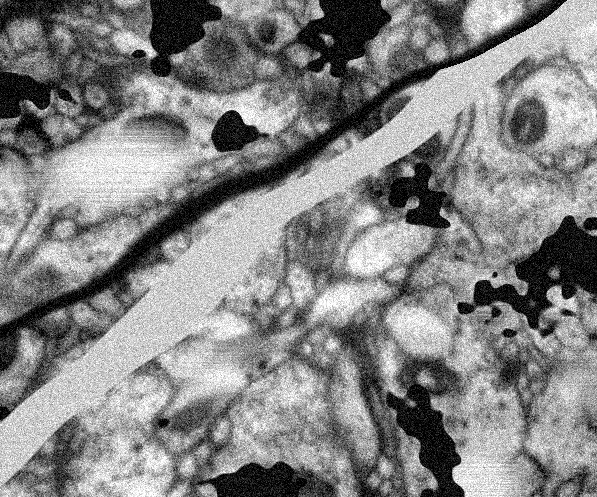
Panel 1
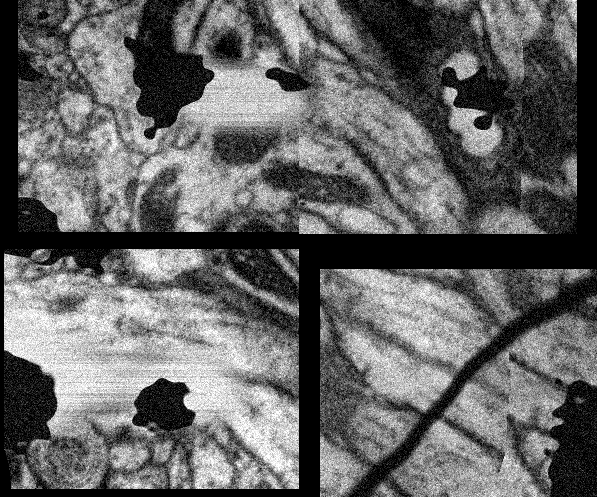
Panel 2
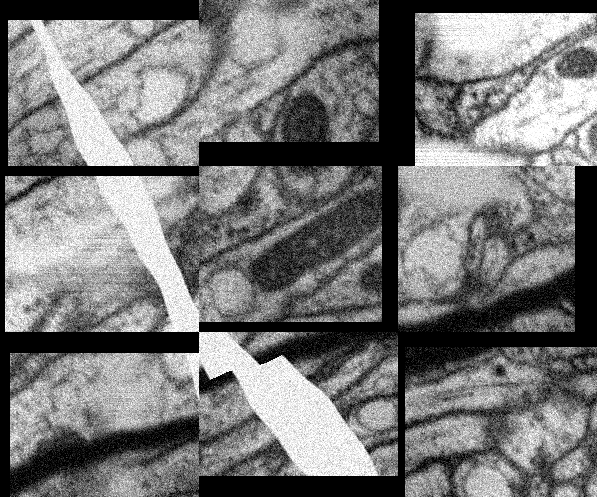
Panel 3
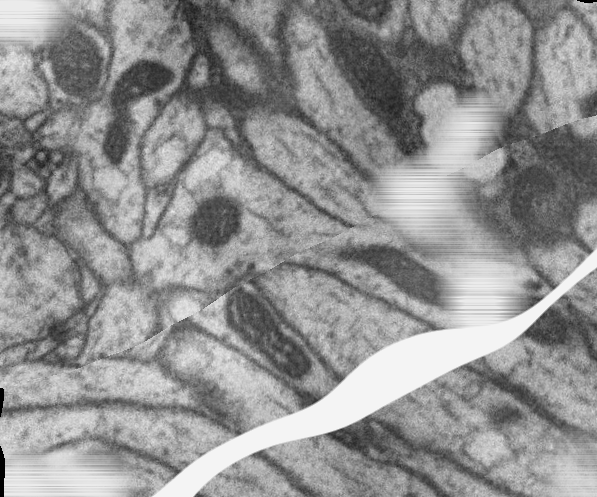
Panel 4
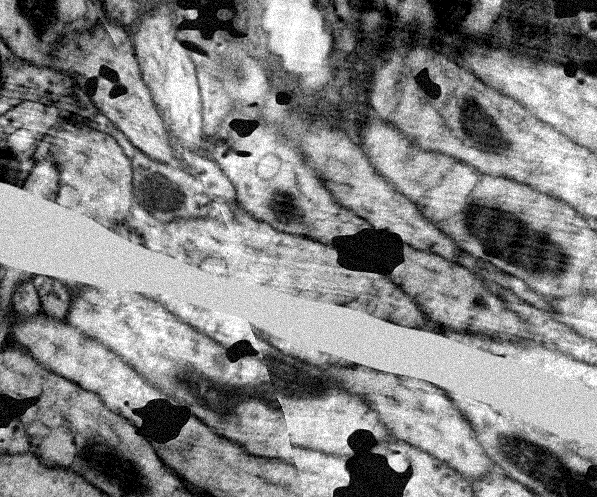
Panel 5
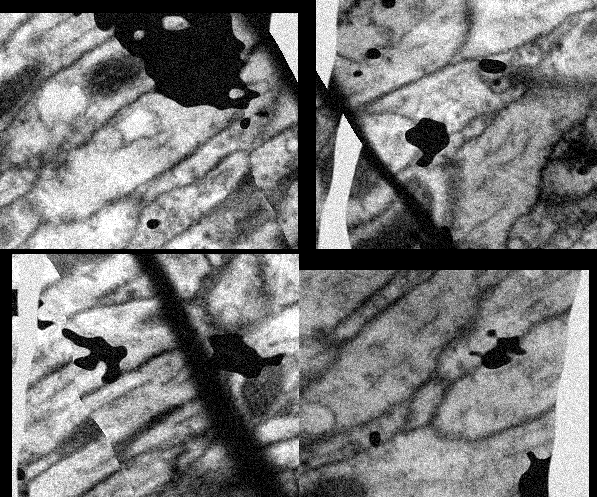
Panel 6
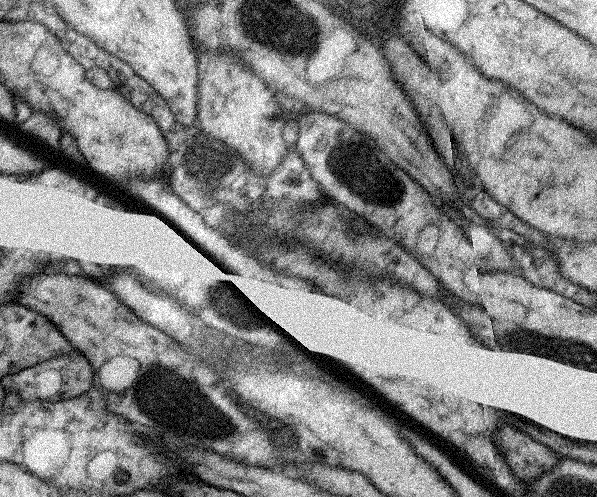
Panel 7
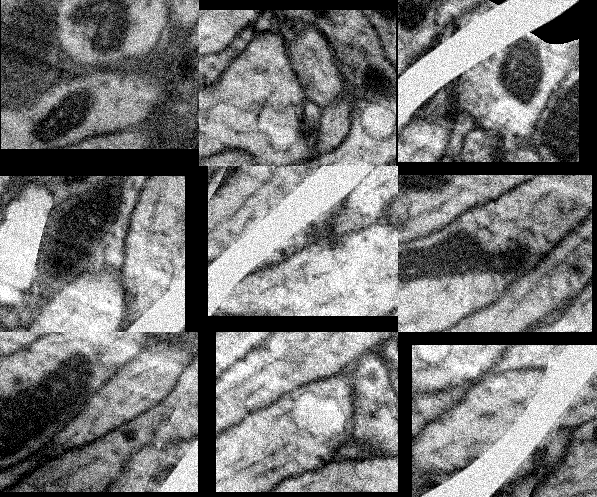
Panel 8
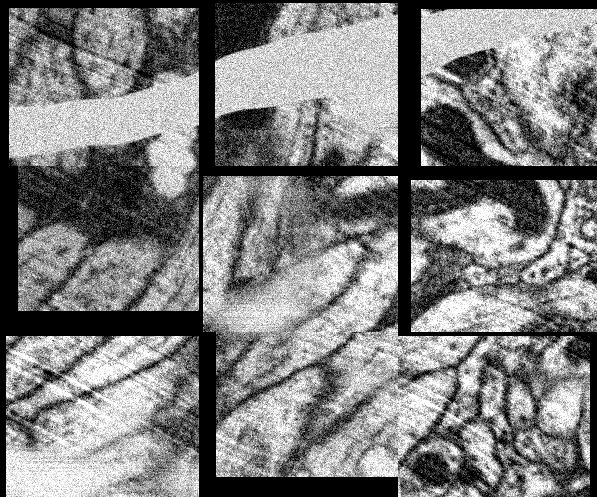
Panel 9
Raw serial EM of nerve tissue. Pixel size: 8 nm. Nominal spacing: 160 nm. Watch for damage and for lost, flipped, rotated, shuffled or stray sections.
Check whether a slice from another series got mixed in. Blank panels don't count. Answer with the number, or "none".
1

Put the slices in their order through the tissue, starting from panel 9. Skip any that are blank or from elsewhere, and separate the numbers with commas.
9, 2, 4, 8, 5, 7, 3, 6

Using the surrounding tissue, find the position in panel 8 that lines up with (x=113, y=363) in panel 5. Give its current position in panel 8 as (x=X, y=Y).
(x=265, y=364)

